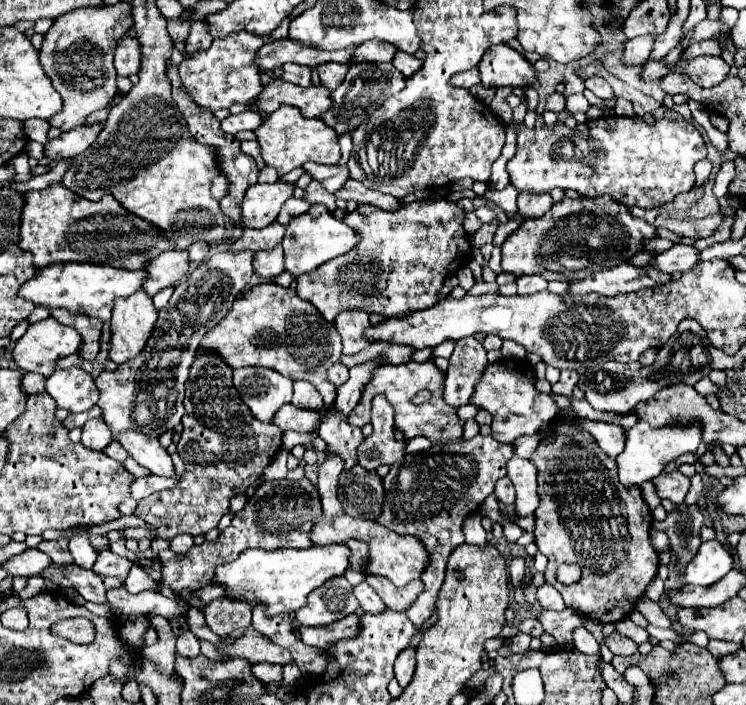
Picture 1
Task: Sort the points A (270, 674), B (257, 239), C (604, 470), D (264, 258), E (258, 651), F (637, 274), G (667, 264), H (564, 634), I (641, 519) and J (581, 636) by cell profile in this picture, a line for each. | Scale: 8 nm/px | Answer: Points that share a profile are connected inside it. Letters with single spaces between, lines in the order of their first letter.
A
B
C I
D
E
F
G
H
J

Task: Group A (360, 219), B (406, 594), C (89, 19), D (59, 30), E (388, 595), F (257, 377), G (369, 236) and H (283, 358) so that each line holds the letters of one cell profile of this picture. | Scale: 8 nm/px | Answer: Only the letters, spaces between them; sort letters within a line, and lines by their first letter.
A G
B E
C D
F
H

